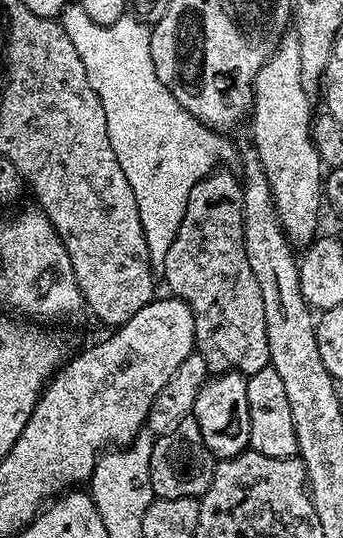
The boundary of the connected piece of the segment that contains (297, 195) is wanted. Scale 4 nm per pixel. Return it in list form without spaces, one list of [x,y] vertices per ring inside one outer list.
[[[290,32],[283,37],[277,52],[260,68],[254,81],[254,104],[252,119],[254,118],[254,138],[252,145],[258,150],[260,164],[264,164],[264,172],[270,181],[276,210],[280,222],[295,247],[305,248],[319,237],[318,217],[324,210],[324,167],[320,156],[314,147],[310,135],[312,113],[310,114],[311,95],[304,92],[304,84],[300,80],[300,44],[297,33]]]

